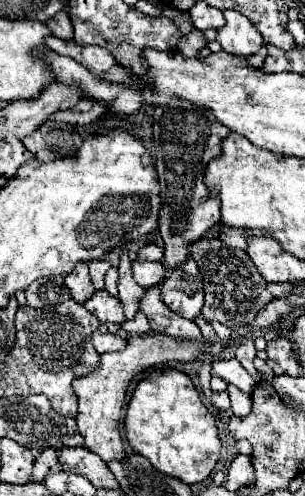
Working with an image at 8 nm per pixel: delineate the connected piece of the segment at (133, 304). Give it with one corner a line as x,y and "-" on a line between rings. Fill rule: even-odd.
122,246
120,255
120,265
118,265
118,298
124,307
126,319
132,319
134,313
138,311
138,303
142,299
145,290
137,285
132,276
130,258
125,246

